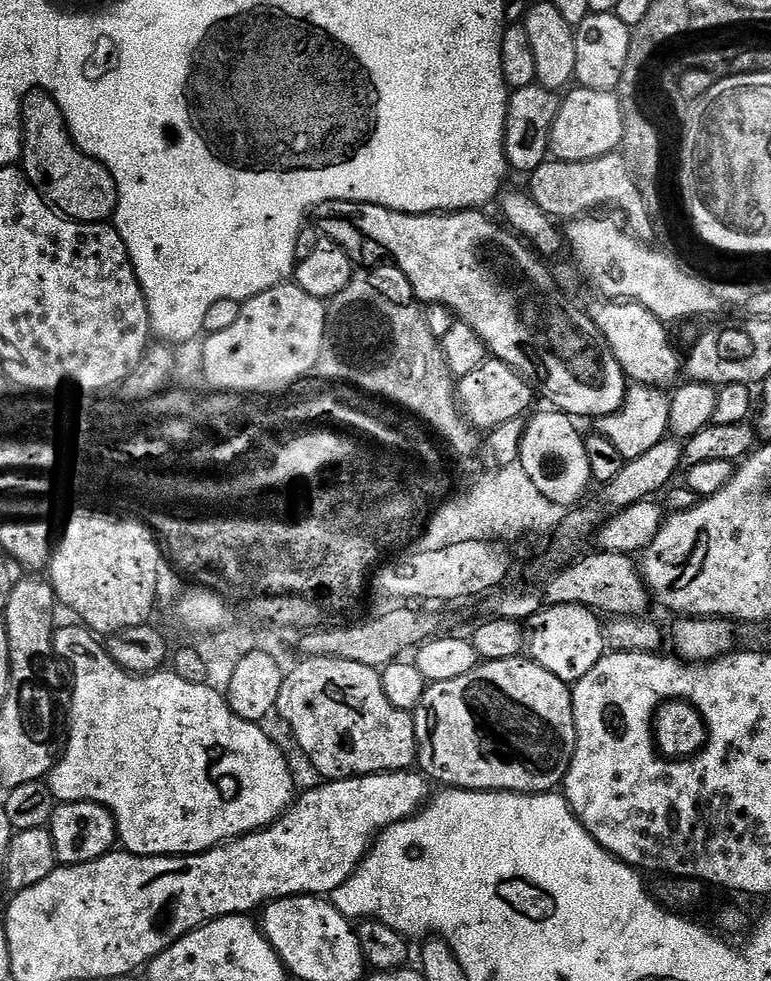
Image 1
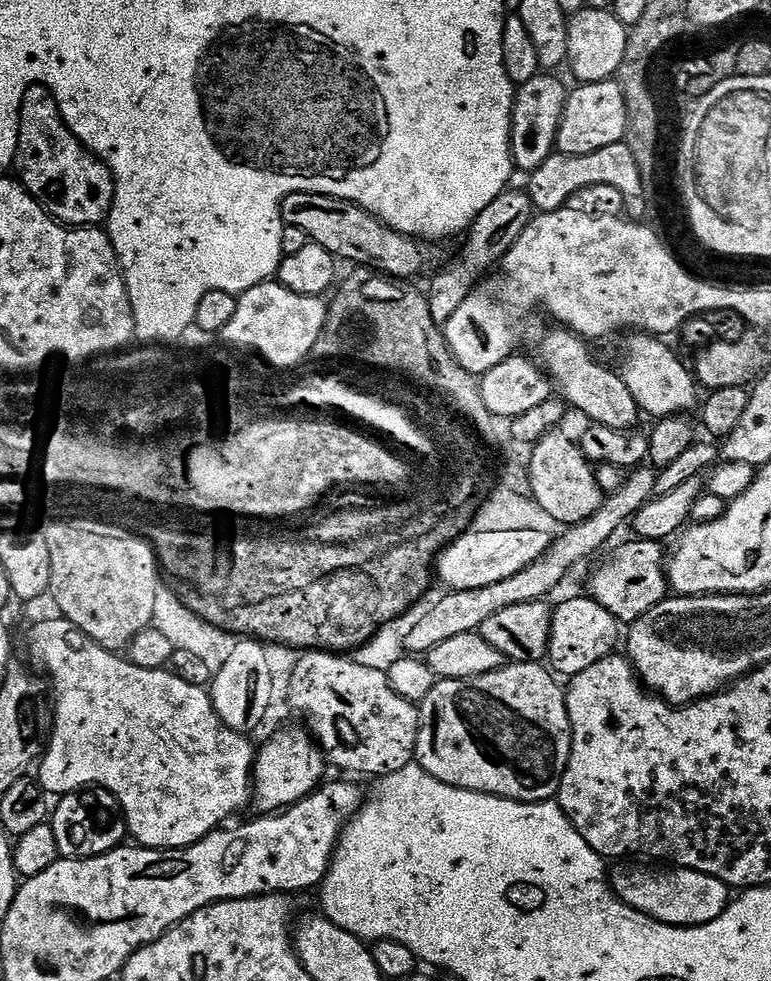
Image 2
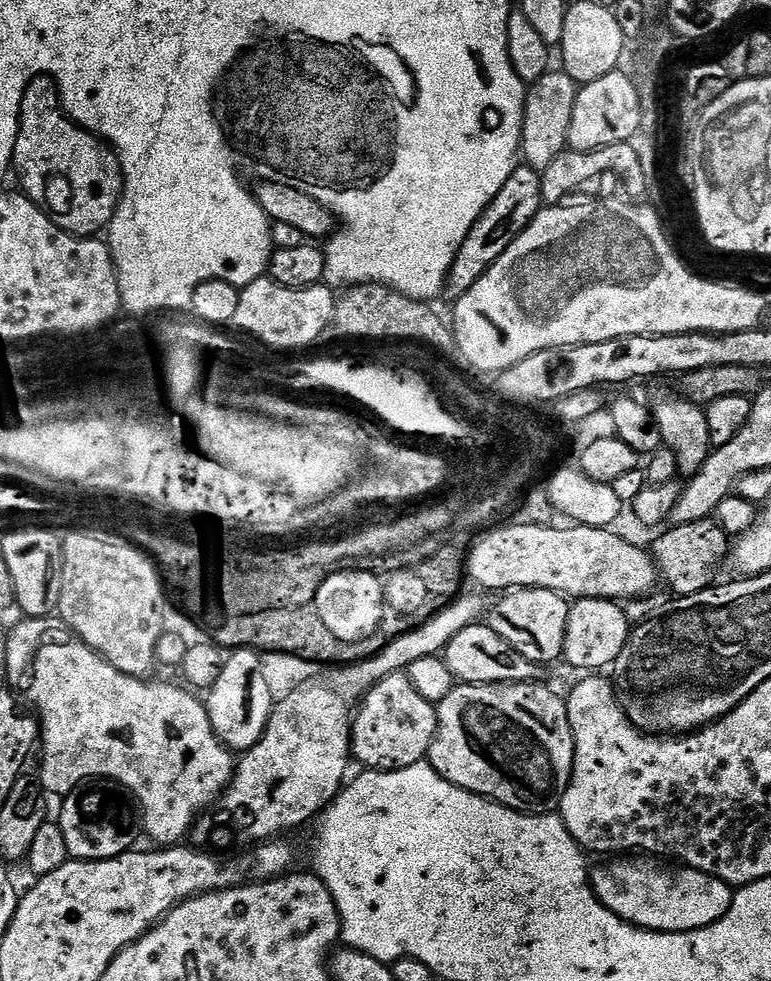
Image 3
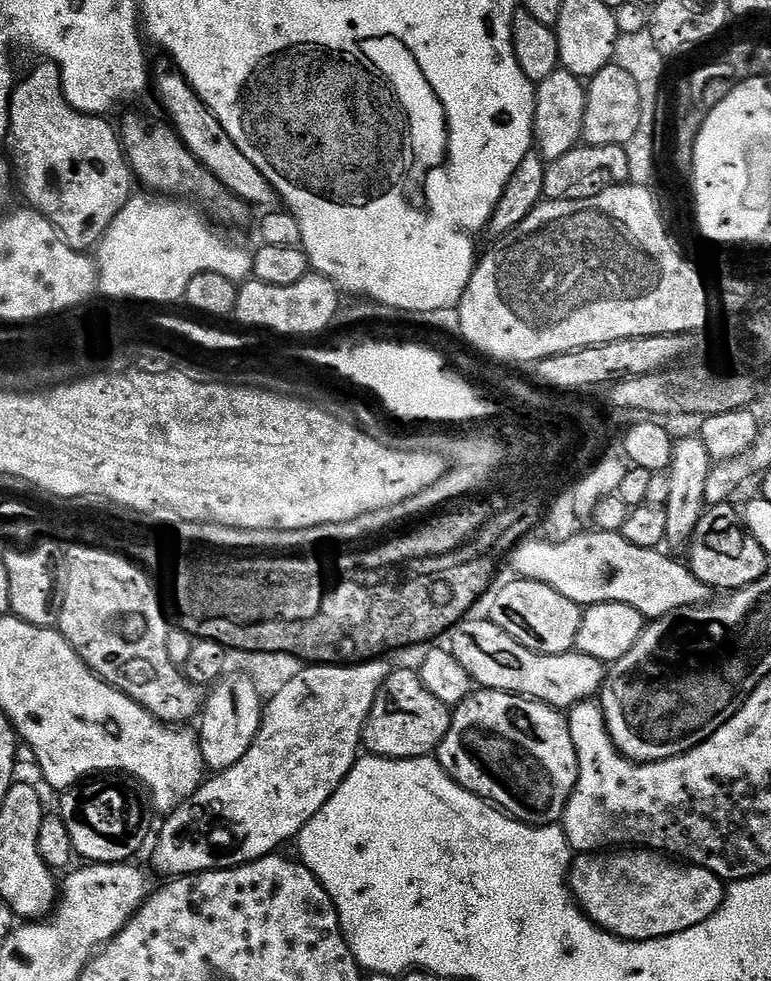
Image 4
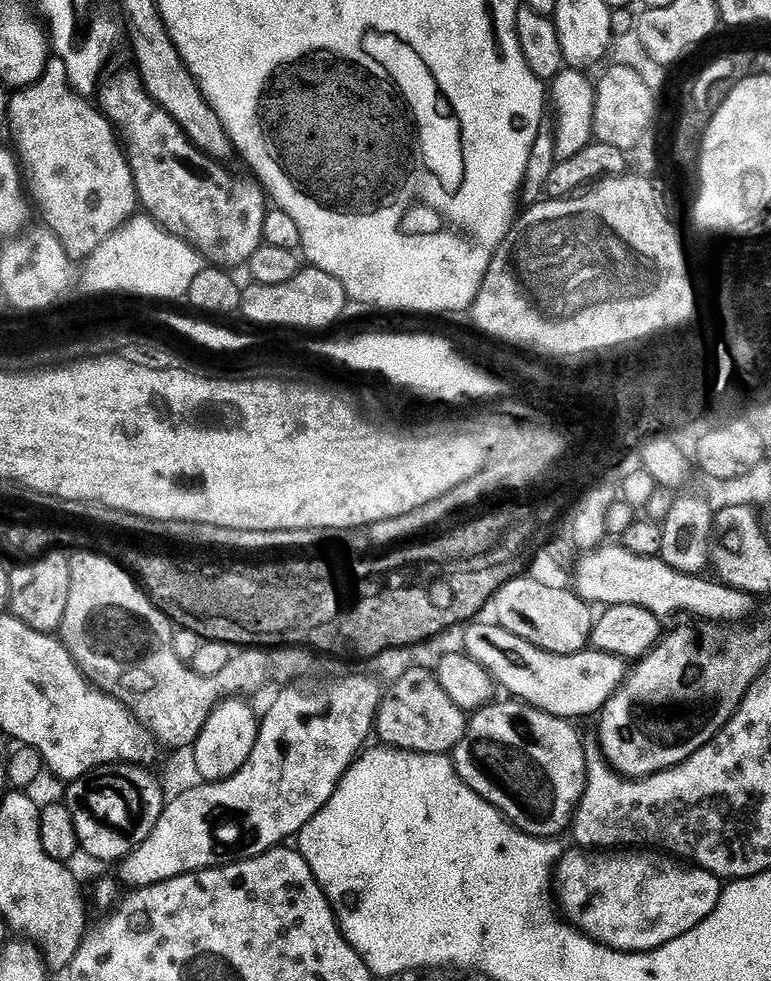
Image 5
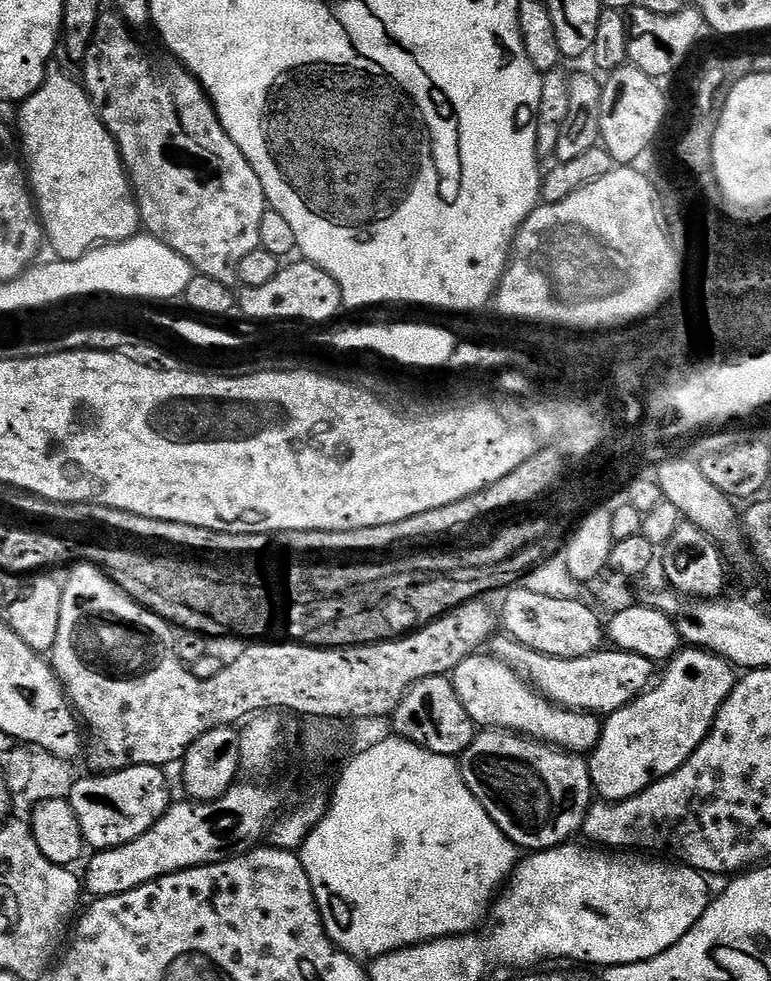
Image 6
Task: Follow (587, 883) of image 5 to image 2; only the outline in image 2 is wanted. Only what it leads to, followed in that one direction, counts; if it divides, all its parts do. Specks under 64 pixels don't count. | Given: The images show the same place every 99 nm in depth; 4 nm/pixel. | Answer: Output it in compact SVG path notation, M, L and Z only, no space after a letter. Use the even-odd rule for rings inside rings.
M640 862L629 864L632 864L629 868L616 866L611 869L610 883L616 892L616 897L626 906L630 906L658 922L673 924L675 928L697 928L703 924L714 922L714 918L721 916L728 908L730 889L727 884L723 884L718 878L707 876L698 870L690 870L689 868L677 868L675 866L648 866L652 868L643 868L640 865L643 863Z

